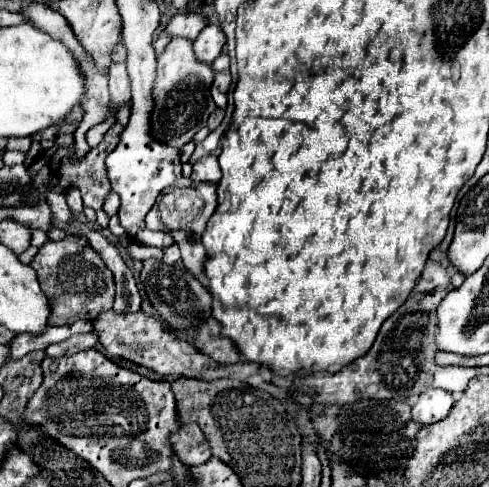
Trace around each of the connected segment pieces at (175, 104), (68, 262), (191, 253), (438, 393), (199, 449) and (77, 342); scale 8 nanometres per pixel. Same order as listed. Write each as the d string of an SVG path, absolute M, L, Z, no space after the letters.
M171 38L163 54L157 56L157 80L153 84L153 112L149 118L151 136L173 148L183 148L207 124L209 114L217 108L211 98L213 70L209 64L193 58L193 42Z
M63 238L59 242L45 242L31 260L31 266L35 268L37 278L41 282L41 290L49 300L49 326L73 324L75 318L93 320L99 312L113 308L113 274L109 268L105 268L101 256L83 238Z
M179 178L171 186L167 186L157 202L153 204L151 212L147 214L147 226L151 230L167 230L175 242L181 248L181 260L187 270L191 270L197 278L203 274L203 262L205 262L205 248L201 244L201 234L207 226L207 218L217 208L217 188L213 182L193 182L191 178Z
M427 390L419 396L417 404L411 408L411 418L423 426L443 420L453 406L453 396L445 390Z
M197 424L181 426L175 434L169 436L169 444L173 448L173 454L187 466L203 464L211 458L209 444L205 442L205 436Z
M91 332L89 334L75 334L65 342L51 344L49 348L45 348L45 354L55 358L55 356L65 356L65 354L75 354L75 352L81 352L85 348L93 348L95 344L97 344L97 336L95 334L91 334Z

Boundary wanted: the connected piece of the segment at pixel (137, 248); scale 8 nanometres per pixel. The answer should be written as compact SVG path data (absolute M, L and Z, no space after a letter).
M131 242L129 246L127 246L127 256L131 258L131 260L147 260L147 258L153 258L153 256L157 256L157 258L161 258L161 250L159 248L153 248L153 246L145 246L145 244L139 244L139 242Z

